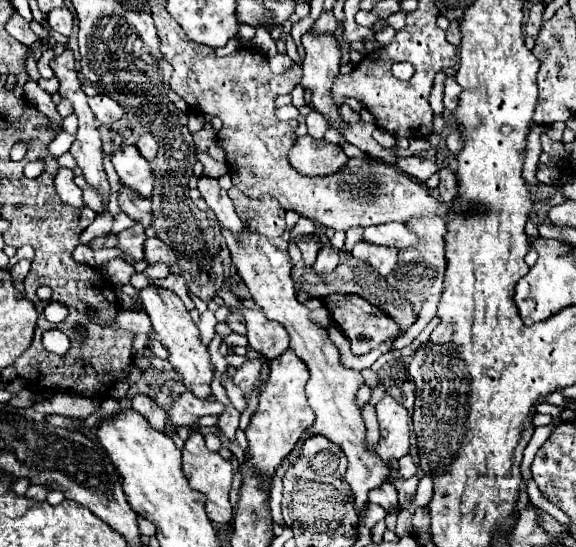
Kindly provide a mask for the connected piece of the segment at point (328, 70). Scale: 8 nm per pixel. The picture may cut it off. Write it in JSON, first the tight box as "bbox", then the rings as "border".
{"bbox":[302,34,344,146],"border":[[[304,34],[302,36],[302,46],[304,46],[304,60],[302,60],[302,86],[306,90],[312,92],[312,106],[316,108],[316,112],[320,112],[324,116],[324,120],[328,122],[328,130],[324,134],[324,140],[342,146],[344,144],[344,132],[334,126],[334,124],[344,124],[342,116],[338,114],[338,106],[332,100],[332,84],[338,78],[338,68],[340,68],[340,50],[338,50],[338,42],[332,34],[324,34],[324,36],[312,36],[312,34]]]}

